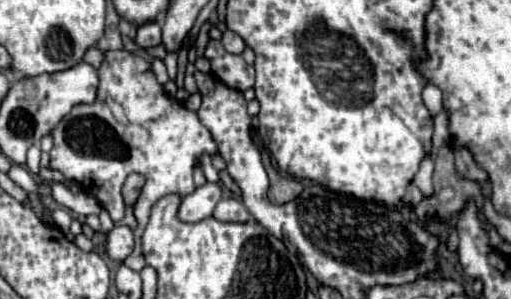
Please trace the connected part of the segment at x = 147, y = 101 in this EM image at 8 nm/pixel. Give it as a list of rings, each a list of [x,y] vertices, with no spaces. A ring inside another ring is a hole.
[[[126,50],[104,52],[104,60],[98,68],[98,80],[96,100],[92,104],[76,104],[52,130],[54,148],[50,150],[50,166],[60,170],[68,180],[80,184],[86,194],[94,196],[114,222],[124,218],[122,184],[128,174],[138,172],[146,178],[142,194],[134,206],[134,216],[138,220],[138,228],[134,230],[134,252],[122,262],[124,266],[140,272],[146,266],[140,236],[148,224],[154,202],[166,194],[192,194],[196,190],[192,178],[196,158],[202,152],[214,154],[216,142],[200,124],[196,112],[186,110],[164,92],[164,88],[156,82],[148,60]],[[112,104],[118,106],[122,114],[114,114]]]

